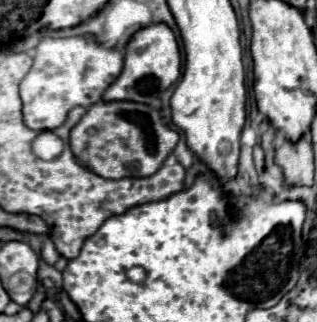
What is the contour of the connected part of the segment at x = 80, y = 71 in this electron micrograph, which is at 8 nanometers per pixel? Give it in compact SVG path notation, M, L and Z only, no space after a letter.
M89 34L75 38L45 38L35 48L33 68L21 82L25 124L37 132L55 130L75 106L89 108L91 104L101 102L103 92L121 74L123 56L123 50L101 48L97 38Z

